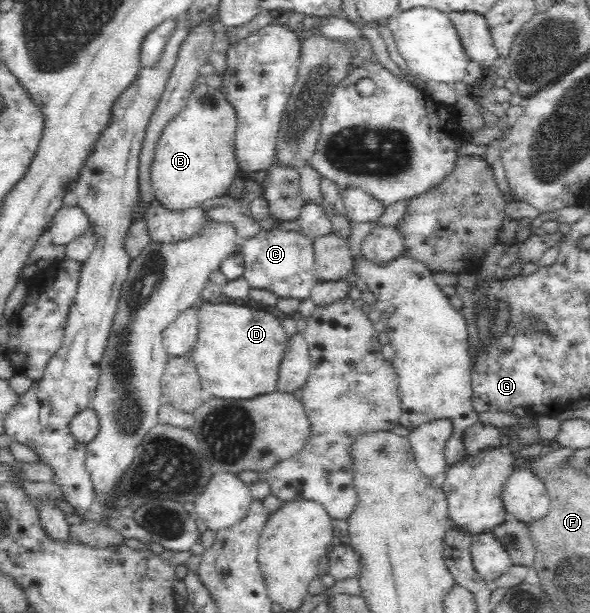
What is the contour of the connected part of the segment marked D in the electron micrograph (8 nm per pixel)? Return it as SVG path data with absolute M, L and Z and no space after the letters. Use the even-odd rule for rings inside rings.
M208 301L197 305L197 313L199 333L187 356L198 371L204 394L228 400L250 400L277 390L279 366L289 339L281 319L247 305Z

